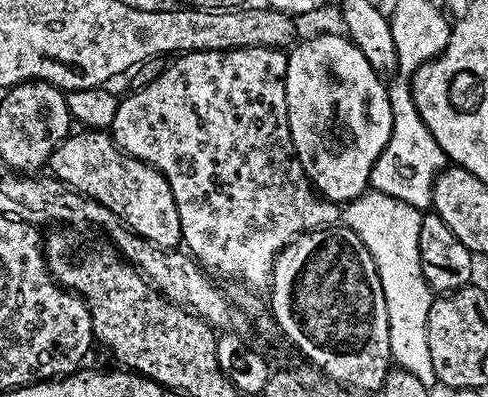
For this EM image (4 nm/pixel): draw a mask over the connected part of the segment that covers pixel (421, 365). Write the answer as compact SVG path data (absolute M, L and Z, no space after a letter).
M370 188L366 193L345 203L340 210L341 221L352 232L364 240L368 252L374 258L374 263L380 276L380 284L384 288L384 300L388 308L388 328L390 329L390 352L393 361L399 367L420 376L424 380L434 378L432 368L432 356L428 352L428 308L432 301L432 291L426 276L422 271L422 260L420 258L420 224L422 214L416 207L408 203L394 199L391 195L382 194L380 191Z

